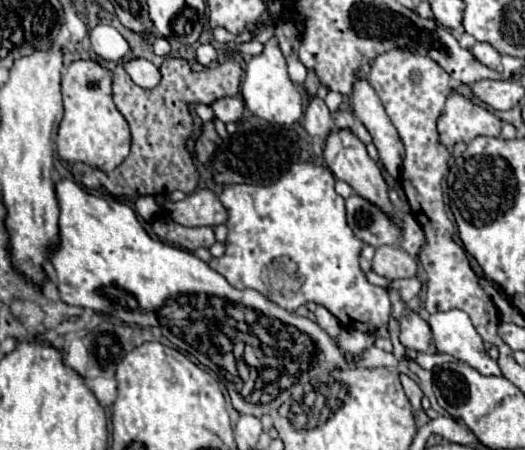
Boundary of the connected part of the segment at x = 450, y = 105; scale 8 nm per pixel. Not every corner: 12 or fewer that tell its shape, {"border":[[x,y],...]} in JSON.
{"border":[[452,93],[438,119],[444,147],[498,137],[500,119]]}

